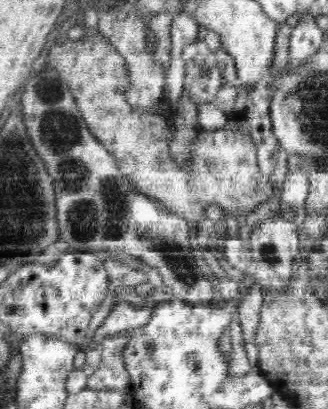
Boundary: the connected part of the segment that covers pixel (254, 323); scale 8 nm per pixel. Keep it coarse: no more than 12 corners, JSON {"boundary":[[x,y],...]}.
{"boundary":[[250,289],[238,305],[246,354],[258,367],[254,335],[265,293]]}

